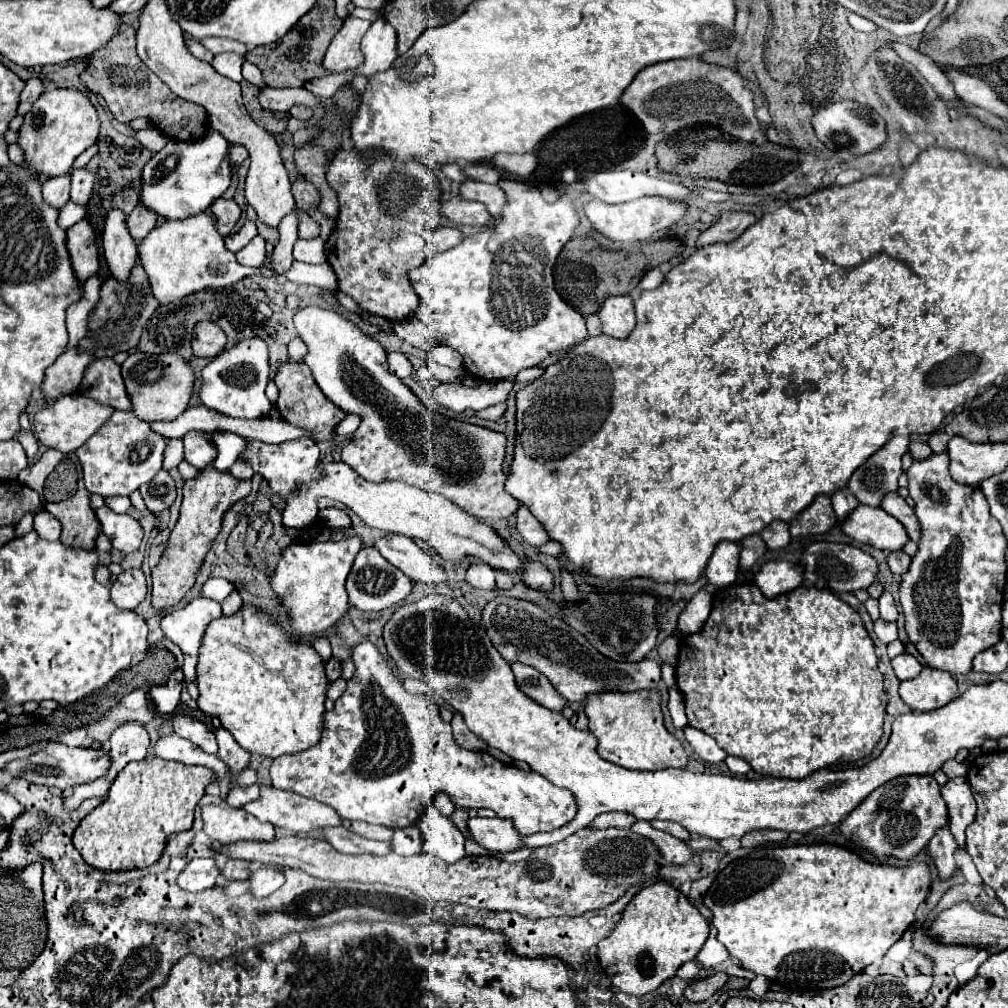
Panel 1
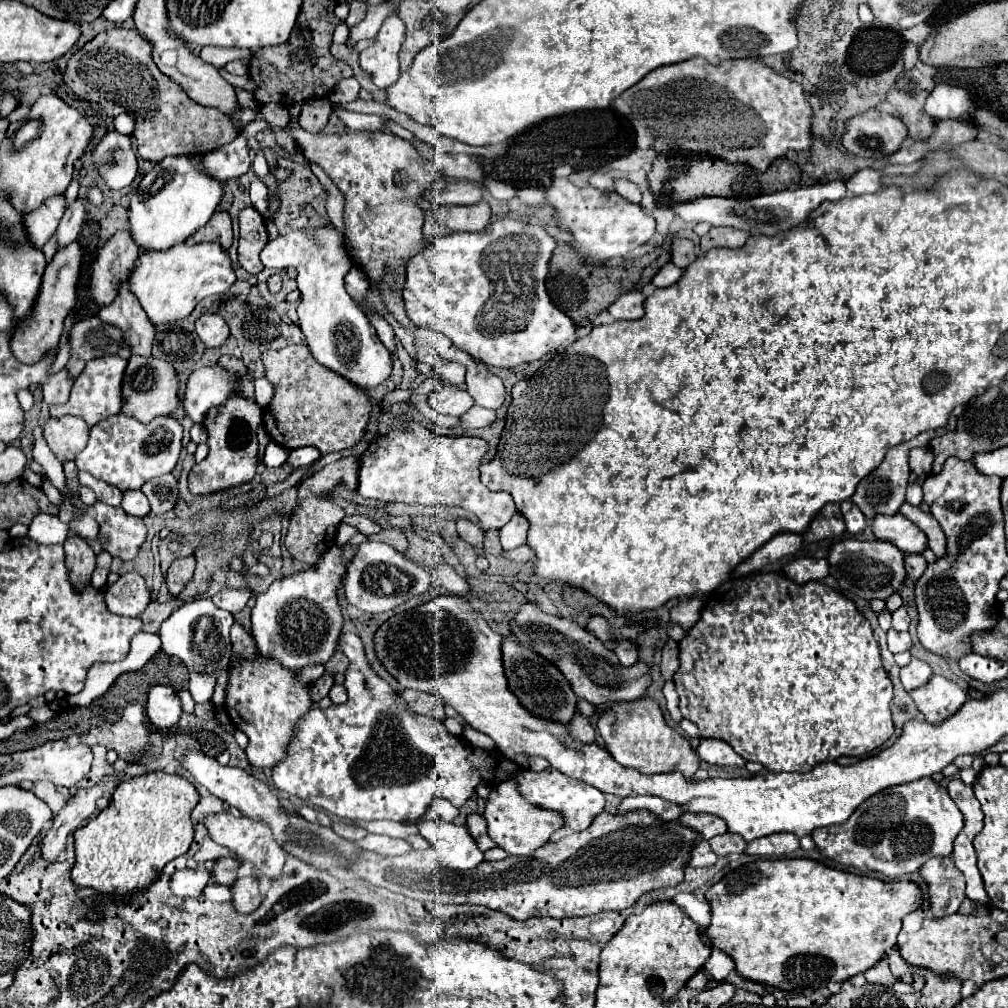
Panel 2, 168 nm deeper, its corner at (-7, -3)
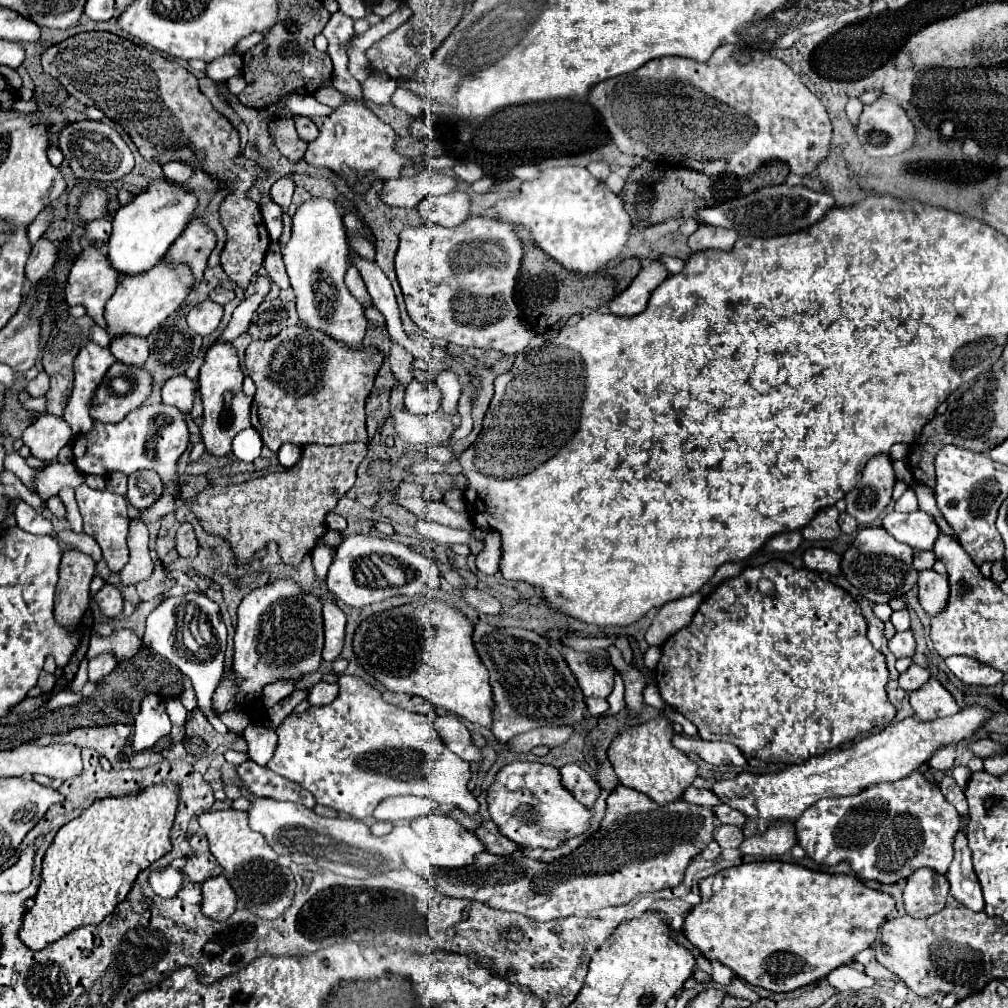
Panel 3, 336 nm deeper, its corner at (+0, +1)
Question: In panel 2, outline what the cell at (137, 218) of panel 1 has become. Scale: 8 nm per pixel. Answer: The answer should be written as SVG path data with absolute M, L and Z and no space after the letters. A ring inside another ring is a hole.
M131 230L115 232L115 236L99 248L97 260L91 268L89 296L99 304L107 306L117 296L121 282L139 258L139 246L131 236Z

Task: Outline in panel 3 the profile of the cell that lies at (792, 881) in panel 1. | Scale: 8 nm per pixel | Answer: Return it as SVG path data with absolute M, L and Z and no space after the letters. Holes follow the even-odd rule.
M750 862L726 868L700 880L700 896L702 902L684 918L684 936L706 960L720 962L744 982L772 992L802 988L810 982L822 980L834 968L850 964L856 952L870 948L878 938L880 924L894 908L890 894L876 892L864 886L858 878L814 872L786 862Z

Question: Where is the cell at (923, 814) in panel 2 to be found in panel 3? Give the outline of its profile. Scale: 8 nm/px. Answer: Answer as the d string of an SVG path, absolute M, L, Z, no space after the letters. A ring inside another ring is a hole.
M912 772L908 778L888 784L872 784L860 794L852 794L848 798L822 798L794 822L794 828L798 844L816 864L834 866L848 862L858 878L896 884L918 868L930 868L938 874L946 874L954 856L954 836L960 830L960 814L942 796L938 786L928 782L920 772Z

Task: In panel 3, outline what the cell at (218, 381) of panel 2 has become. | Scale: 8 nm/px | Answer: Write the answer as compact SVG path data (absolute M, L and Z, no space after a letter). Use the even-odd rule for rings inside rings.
M174 376L174 378L166 380L166 384L160 390L162 402L176 406L186 416L192 410L194 388L196 388L196 382L192 382L188 376Z

